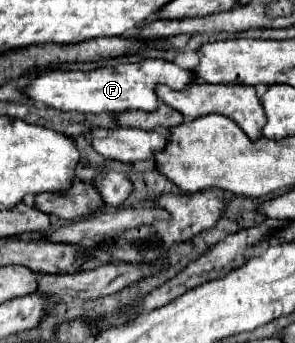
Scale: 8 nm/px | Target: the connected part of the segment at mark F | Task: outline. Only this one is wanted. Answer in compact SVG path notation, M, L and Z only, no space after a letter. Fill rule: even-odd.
M141 59L137 63L123 63L117 67L99 67L93 71L47 71L39 75L25 93L31 101L43 101L45 105L59 111L79 111L79 113L103 113L115 111L123 113L129 109L155 111L159 107L159 97L155 95L155 85L165 83L171 89L182 90L195 83L191 69L179 67L165 59Z

